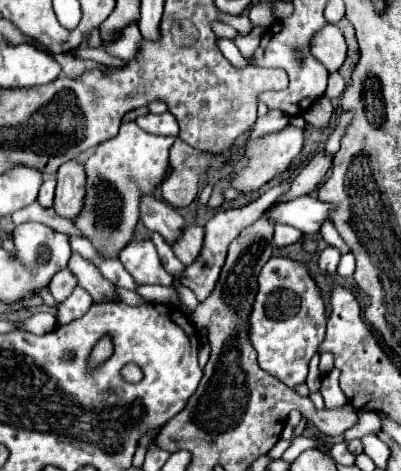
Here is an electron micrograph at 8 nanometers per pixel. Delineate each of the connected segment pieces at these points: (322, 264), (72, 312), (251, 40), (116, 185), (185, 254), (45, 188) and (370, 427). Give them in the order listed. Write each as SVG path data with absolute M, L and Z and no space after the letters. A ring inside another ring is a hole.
M327 246L327 248L321 252L321 256L319 256L319 268L321 268L323 272L331 272L331 274L333 274L333 272L337 270L339 258L341 258L339 250L333 248L333 246Z
M77 286L73 290L73 294L65 302L59 304L59 308L57 308L57 324L63 326L63 324L69 324L69 322L81 318L89 310L92 302L92 297L86 290Z
M255 27L249 34L235 38L235 46L241 50L243 58L251 58L251 54L257 50L257 46L259 46L264 33L264 28Z
M135 121L121 124L115 138L97 146L95 154L85 162L87 198L85 208L73 222L87 238L121 238L121 250L131 240L139 220L139 202L143 194L151 194L169 166L169 148L173 136L159 136L141 130Z
M185 226L185 230L181 230L181 238L173 242L173 252L185 266L189 266L199 256L201 246L203 246L203 228Z
M47 176L41 190L39 190L39 204L45 208L53 206L53 196L55 196L55 176Z
M360 410L357 424L344 432L344 439L346 441L361 439L367 434L376 434L379 430L381 430L381 421L378 415L373 411Z

